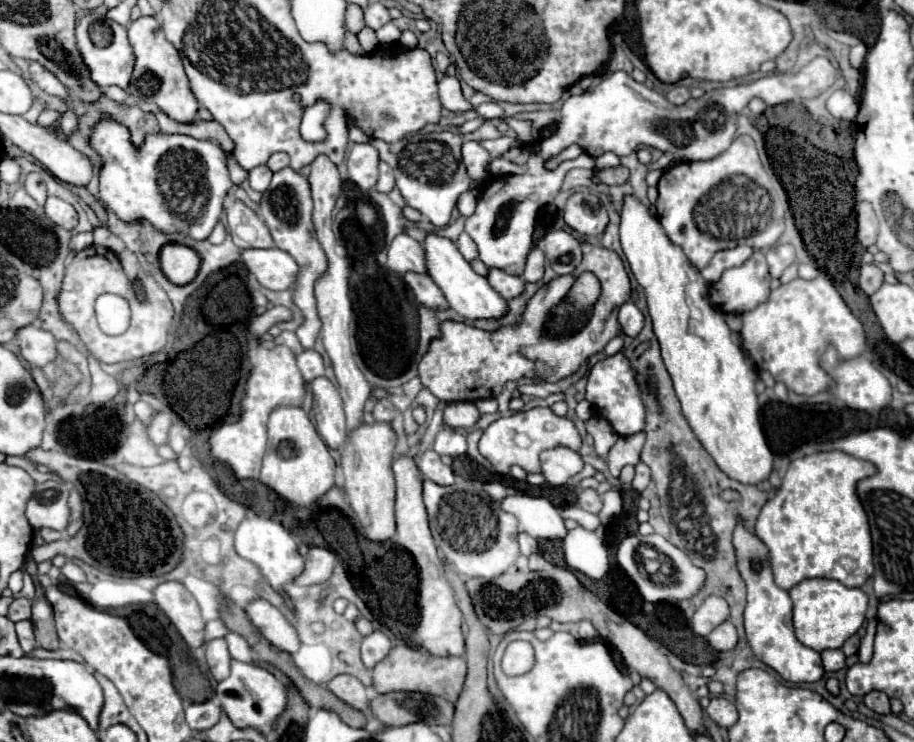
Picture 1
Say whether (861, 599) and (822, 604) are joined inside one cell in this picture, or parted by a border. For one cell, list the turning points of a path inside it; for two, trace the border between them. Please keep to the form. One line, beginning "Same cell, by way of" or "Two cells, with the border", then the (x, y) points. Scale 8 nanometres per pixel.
Same cell, by way of (858, 594), (837, 598)

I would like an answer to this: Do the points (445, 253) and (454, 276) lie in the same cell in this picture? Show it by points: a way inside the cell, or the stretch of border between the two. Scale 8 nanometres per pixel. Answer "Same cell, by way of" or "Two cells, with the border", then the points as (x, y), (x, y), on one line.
Same cell, by way of (455, 263)

